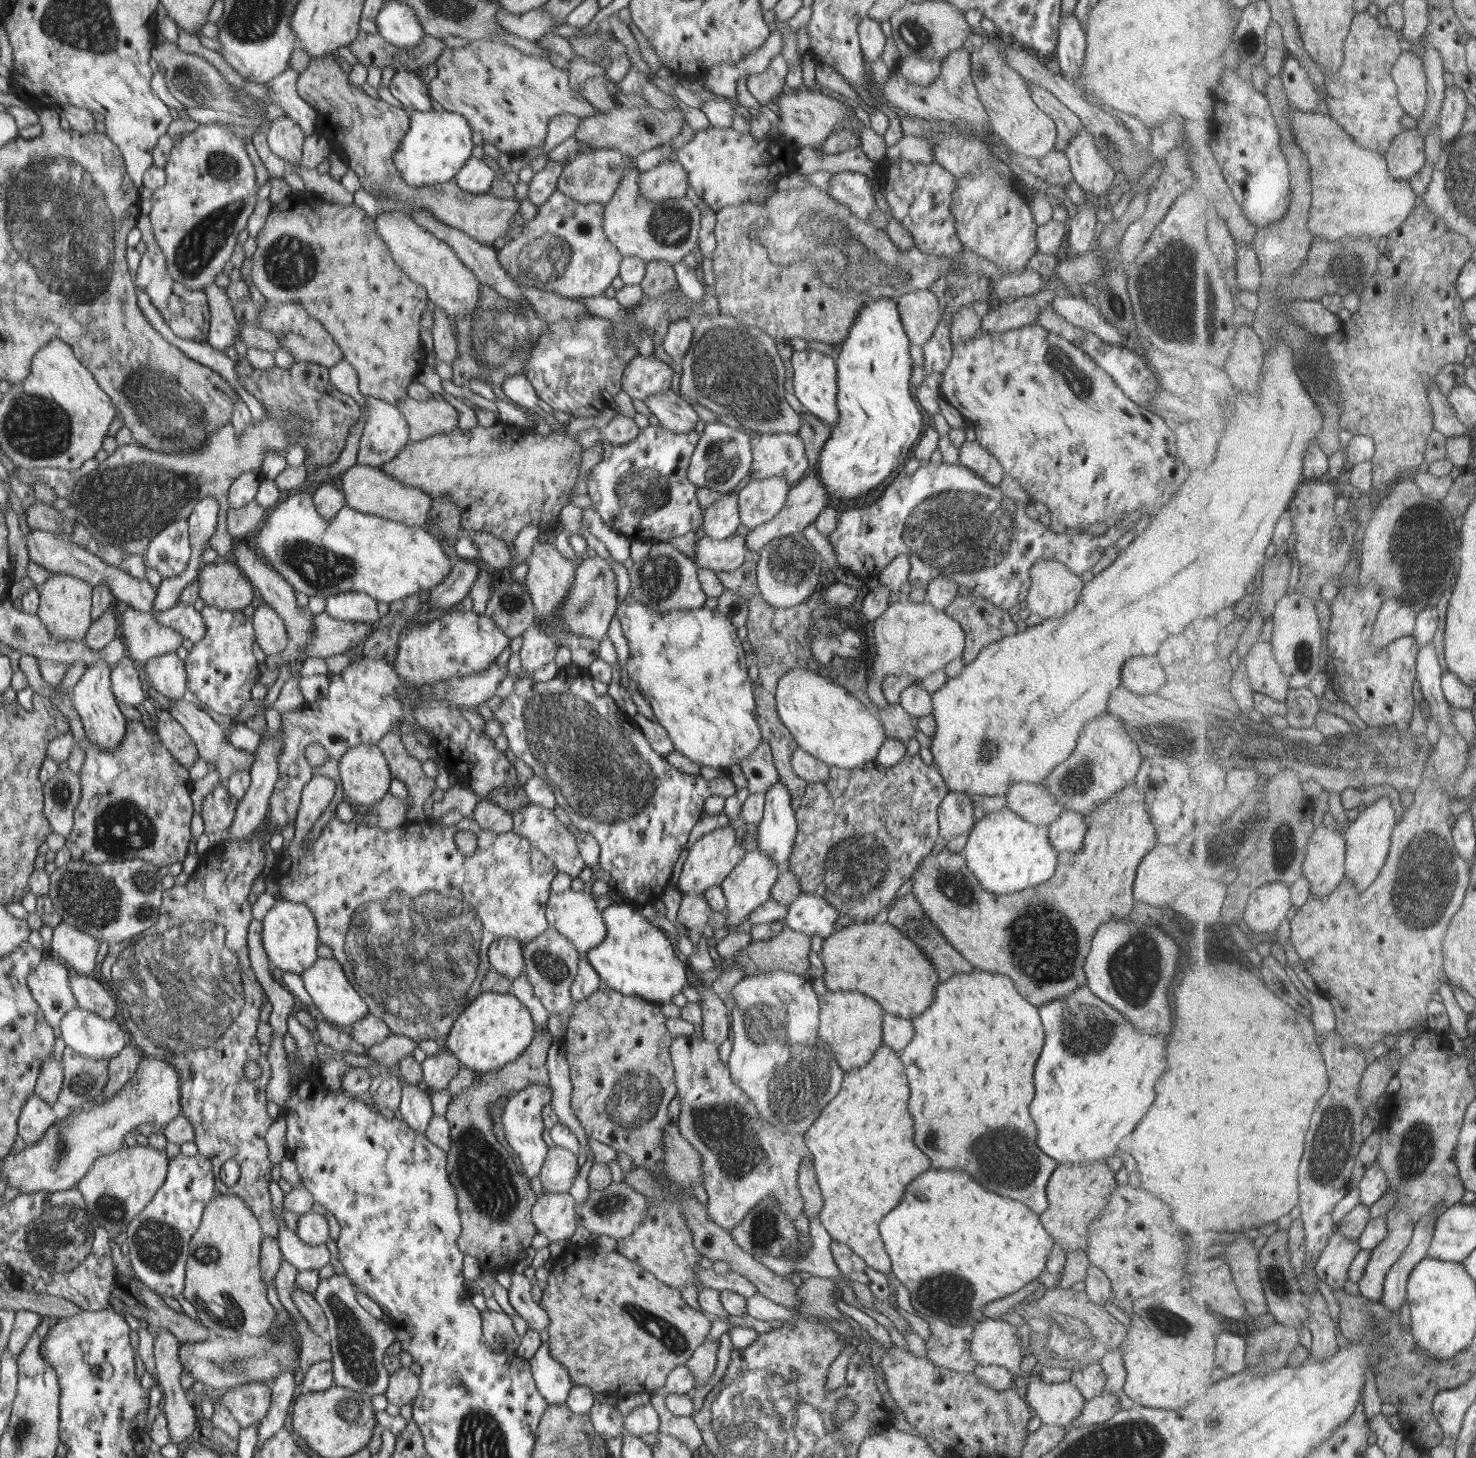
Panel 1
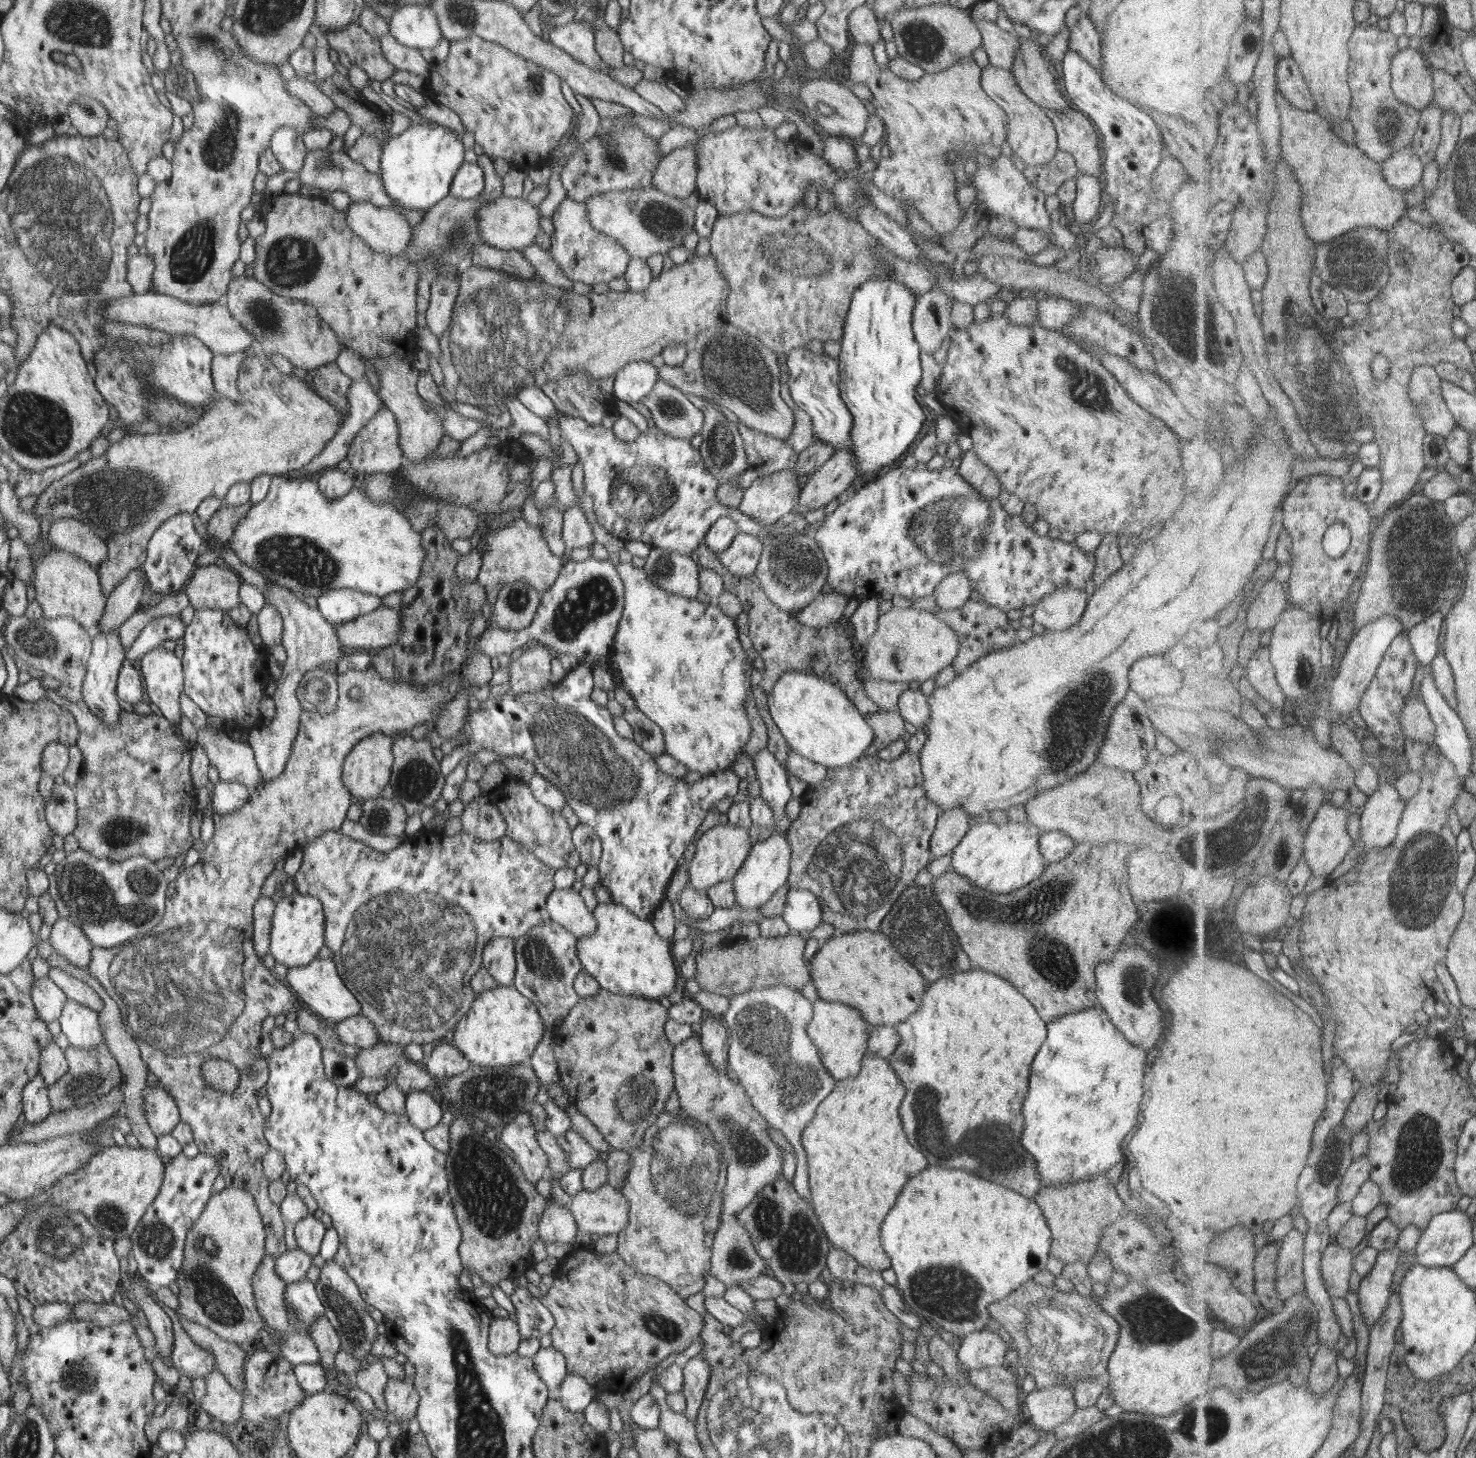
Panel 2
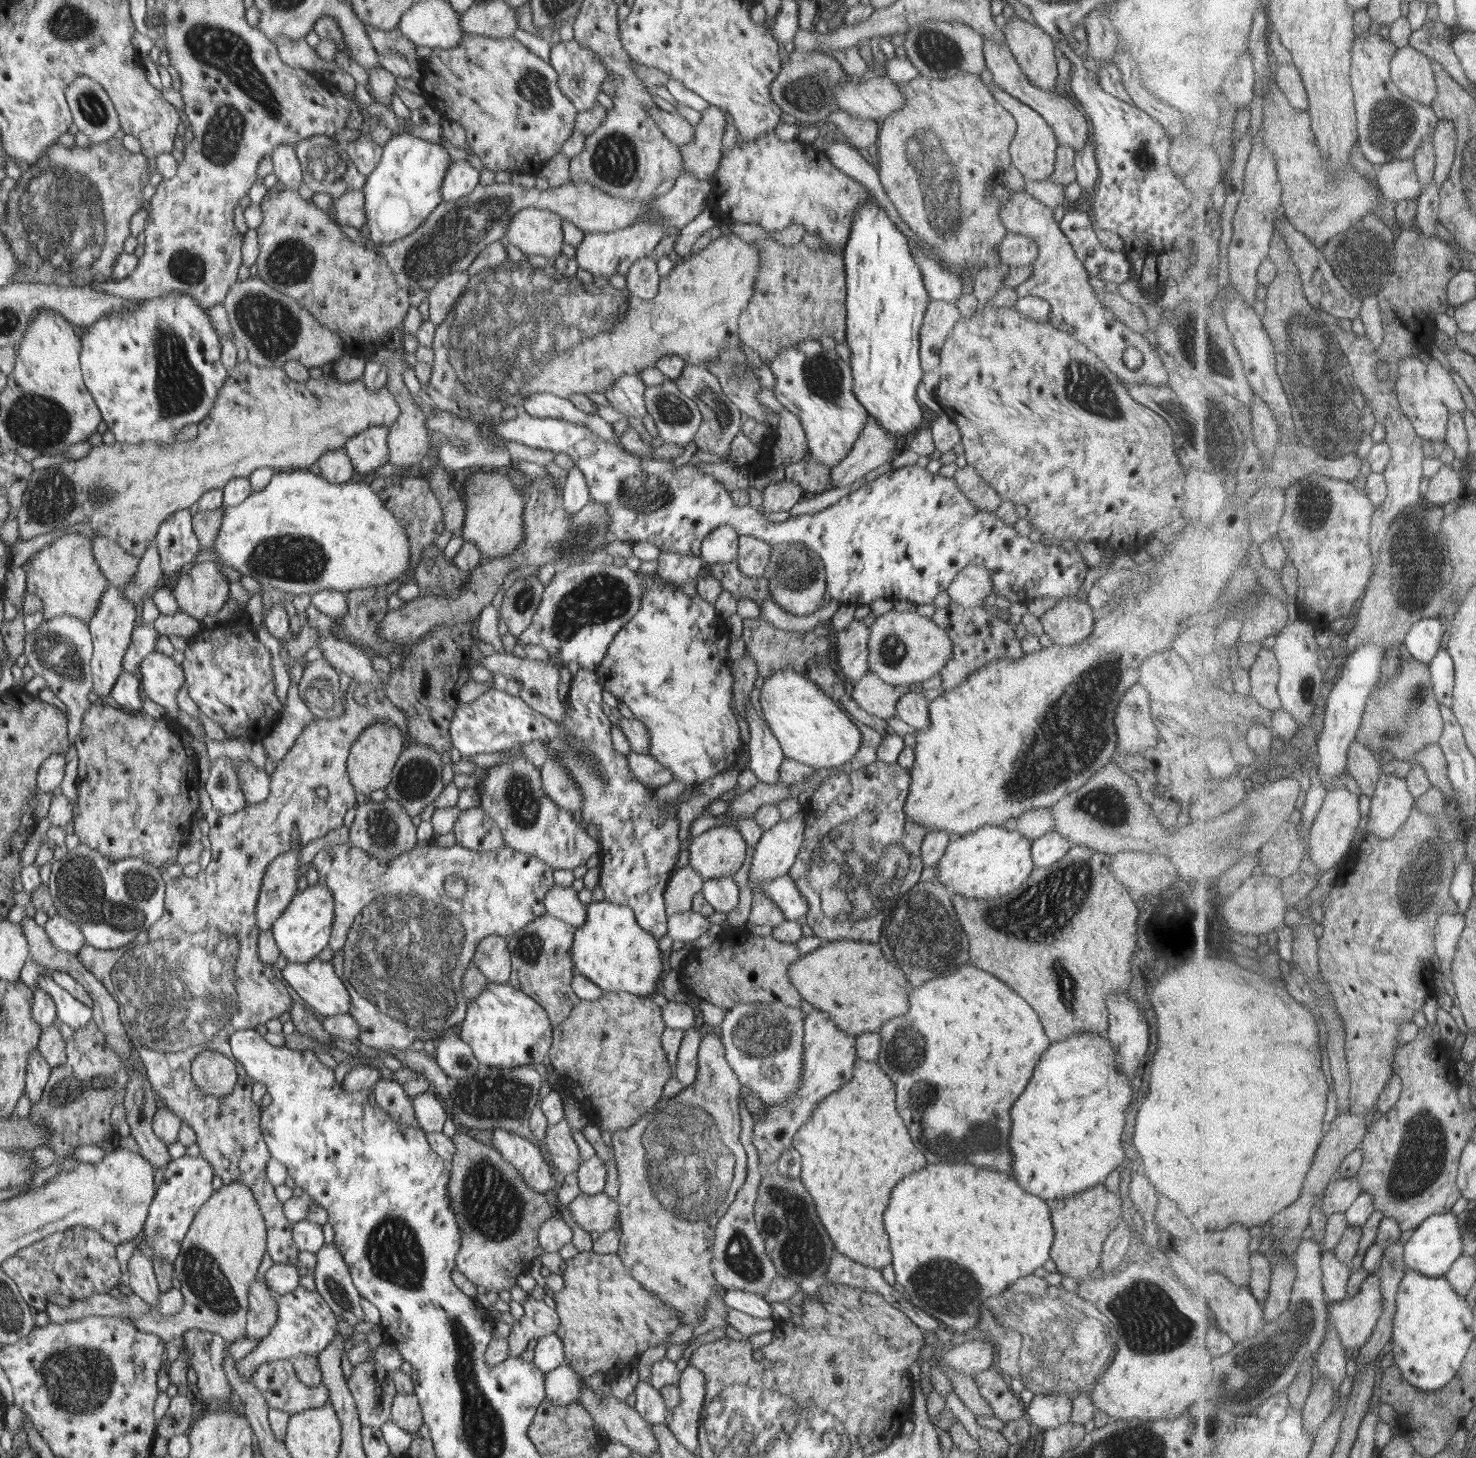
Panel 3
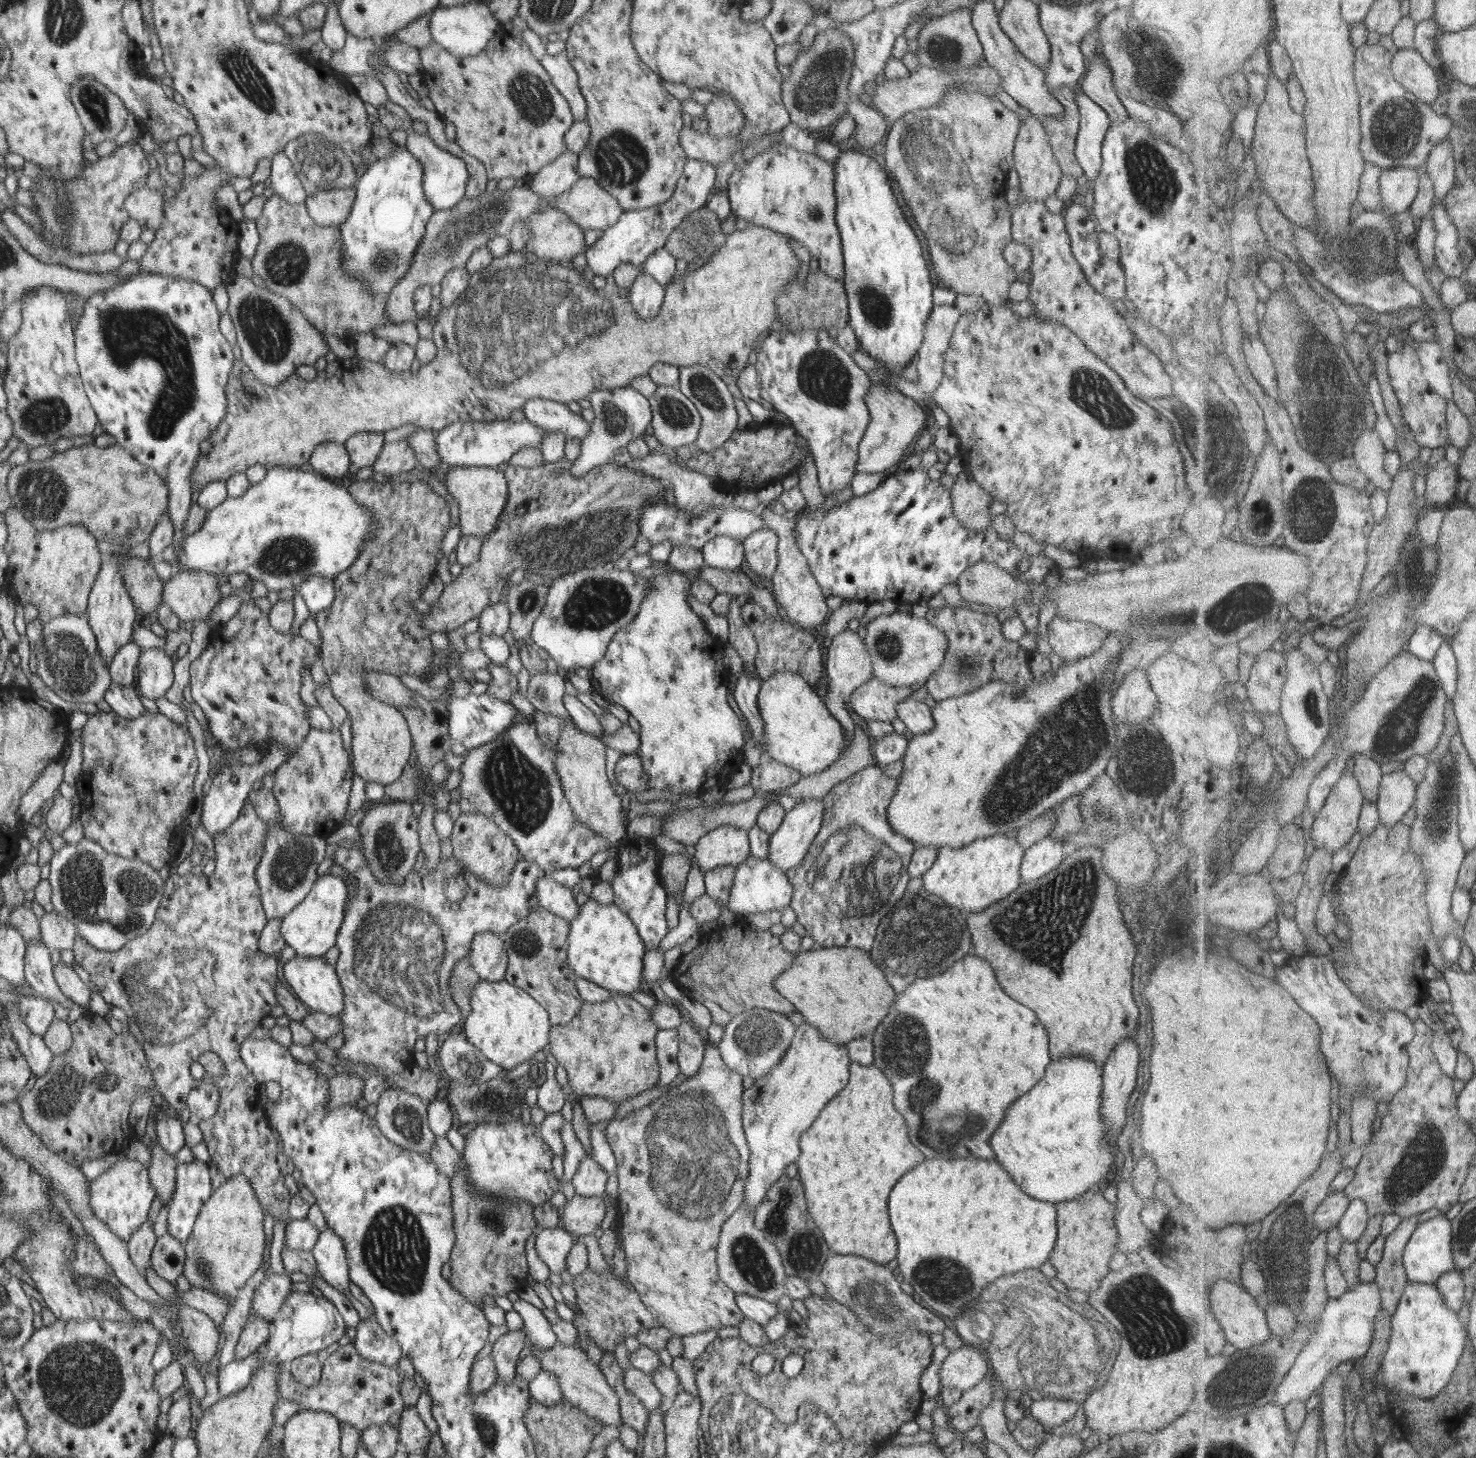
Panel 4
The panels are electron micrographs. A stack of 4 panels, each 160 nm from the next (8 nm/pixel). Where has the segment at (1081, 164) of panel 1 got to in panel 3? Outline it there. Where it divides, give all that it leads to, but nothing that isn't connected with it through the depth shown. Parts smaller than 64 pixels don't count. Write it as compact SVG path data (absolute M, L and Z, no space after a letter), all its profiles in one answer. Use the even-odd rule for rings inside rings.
M982 39L982 53L985 66L992 74L992 84L1037 112L1043 121L1051 127L1057 144L1070 146L1075 152L1080 151L1086 145L1089 123L1084 114L1057 91L1046 91L1030 83L1025 73L1019 68L1006 43Z

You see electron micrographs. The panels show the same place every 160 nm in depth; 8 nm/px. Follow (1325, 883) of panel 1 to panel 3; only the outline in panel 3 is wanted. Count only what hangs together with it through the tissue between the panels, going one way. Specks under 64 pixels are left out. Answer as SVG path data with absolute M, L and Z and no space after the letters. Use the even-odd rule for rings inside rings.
M1335 788L1329 791L1317 820L1310 828L1310 844L1309 856L1313 864L1319 869L1329 870L1333 866L1338 866L1339 860L1347 854L1354 852L1355 836L1357 836L1357 828L1361 824L1363 812L1361 811L1360 796L1355 792L1351 792L1349 788Z

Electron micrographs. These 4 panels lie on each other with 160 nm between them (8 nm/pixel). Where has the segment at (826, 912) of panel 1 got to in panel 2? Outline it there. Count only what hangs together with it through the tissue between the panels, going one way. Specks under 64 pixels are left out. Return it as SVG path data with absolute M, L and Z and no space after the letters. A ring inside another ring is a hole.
M787 886L781 918L791 932L808 932L821 923L821 909L818 897L808 889L795 889Z

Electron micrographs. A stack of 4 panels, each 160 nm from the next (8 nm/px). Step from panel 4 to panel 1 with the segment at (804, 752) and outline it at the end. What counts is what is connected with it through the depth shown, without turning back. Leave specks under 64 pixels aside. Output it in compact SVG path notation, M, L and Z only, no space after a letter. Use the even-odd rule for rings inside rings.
M790 669L783 673L774 692L777 716L789 731L796 746L829 768L865 767L875 760L885 742L884 730L878 718L867 713L865 706L841 685L824 676L805 670Z

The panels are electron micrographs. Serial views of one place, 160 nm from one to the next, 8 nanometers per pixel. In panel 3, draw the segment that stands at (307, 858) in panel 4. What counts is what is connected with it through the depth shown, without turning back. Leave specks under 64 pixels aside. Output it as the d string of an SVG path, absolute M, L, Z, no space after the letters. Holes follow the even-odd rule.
M237 761L235 774L237 784L244 797L246 805L263 803L268 796L269 777L264 769L258 769L249 761ZM283 852L268 864L260 888L260 898L256 900L256 925L259 931L269 930L297 890L297 870L299 870L299 852Z

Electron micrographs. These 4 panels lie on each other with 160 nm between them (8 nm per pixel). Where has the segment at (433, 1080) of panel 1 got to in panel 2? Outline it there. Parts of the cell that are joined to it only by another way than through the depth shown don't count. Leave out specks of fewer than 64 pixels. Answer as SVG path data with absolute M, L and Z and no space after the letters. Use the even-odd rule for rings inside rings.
M441 1043L438 1046L433 1046L427 1063L427 1070L438 1078L452 1077L468 1069L471 1065L456 1046L451 1046L451 1043Z

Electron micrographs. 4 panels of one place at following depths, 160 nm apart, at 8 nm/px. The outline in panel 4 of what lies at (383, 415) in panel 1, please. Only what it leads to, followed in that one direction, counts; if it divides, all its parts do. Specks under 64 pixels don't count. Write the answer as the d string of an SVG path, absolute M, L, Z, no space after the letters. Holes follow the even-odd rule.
M357 433L344 443L350 464L363 468L363 466L372 466L377 458L379 451L382 450L384 443L381 433Z

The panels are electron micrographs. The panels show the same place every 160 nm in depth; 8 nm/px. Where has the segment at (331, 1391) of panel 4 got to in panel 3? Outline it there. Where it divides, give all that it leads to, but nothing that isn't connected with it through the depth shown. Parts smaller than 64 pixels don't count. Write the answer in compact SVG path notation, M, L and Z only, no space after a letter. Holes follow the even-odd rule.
M280 1358L271 1362L264 1362L254 1370L251 1383L259 1392L259 1395L265 1400L268 1409L276 1409L283 1412L288 1412L290 1415L296 1412L323 1407L323 1404L328 1402L329 1394L323 1383L317 1386L305 1387L302 1382L296 1377L292 1360ZM366 1360L351 1369L350 1376L346 1379L346 1385L355 1402L360 1426L379 1427L390 1418L391 1401L396 1392L390 1371L379 1369L375 1364Z

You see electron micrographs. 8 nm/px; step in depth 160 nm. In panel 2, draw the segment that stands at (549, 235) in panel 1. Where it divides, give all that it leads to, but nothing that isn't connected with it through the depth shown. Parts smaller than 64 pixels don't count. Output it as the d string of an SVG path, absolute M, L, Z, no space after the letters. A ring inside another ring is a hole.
M566 197L552 212L553 237L548 255L559 265L565 276L572 282L593 285L609 282L624 274L628 252L613 238L595 230L584 217L584 203Z

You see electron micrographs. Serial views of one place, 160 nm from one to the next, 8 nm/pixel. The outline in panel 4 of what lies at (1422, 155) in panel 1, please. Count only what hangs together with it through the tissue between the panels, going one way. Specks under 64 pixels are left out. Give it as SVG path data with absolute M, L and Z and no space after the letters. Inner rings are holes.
M1411 167L1384 169L1381 194L1384 208L1395 213L1409 211L1420 195L1421 170Z

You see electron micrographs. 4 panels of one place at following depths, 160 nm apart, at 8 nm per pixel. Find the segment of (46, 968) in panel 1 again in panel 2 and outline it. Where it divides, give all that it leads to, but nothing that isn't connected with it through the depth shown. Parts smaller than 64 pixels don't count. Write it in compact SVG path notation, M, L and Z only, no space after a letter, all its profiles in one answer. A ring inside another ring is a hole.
M48 976L35 980L31 995L36 1015L45 1022L57 1020L59 1012L63 1010L68 1000L64 992L61 992L61 989Z

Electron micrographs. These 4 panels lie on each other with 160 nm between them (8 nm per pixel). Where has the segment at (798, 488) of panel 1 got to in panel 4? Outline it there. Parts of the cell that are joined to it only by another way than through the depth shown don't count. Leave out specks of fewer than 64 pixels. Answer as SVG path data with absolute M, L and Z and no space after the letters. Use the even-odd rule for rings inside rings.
M870 384L863 400L868 410L868 423L857 446L856 472L881 472L899 463L903 452L915 440L917 432L924 430L929 418L924 406L895 388L888 389L883 385Z

